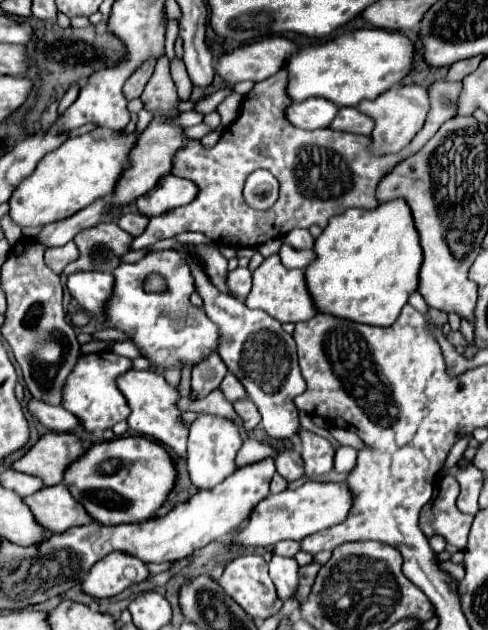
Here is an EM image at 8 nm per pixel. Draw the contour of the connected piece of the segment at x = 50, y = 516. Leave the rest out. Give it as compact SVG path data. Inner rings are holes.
M65 484L43 488L41 492L27 496L25 502L37 522L53 534L65 532L71 526L83 526L93 522L91 516L87 516L87 510L71 496Z

